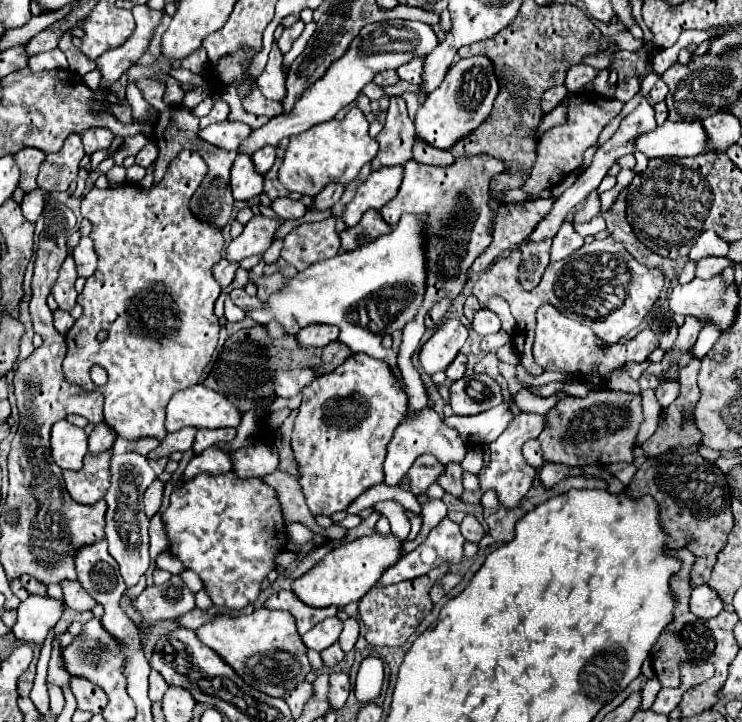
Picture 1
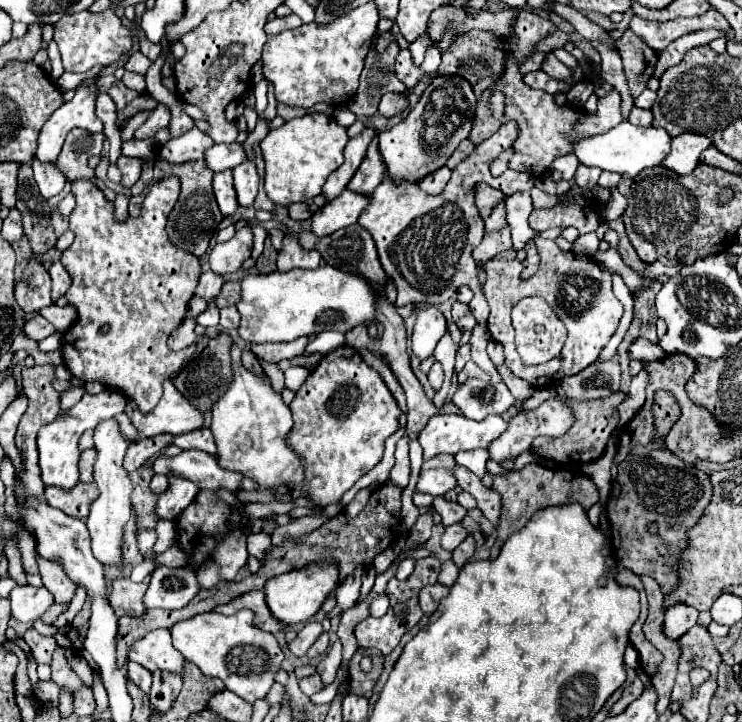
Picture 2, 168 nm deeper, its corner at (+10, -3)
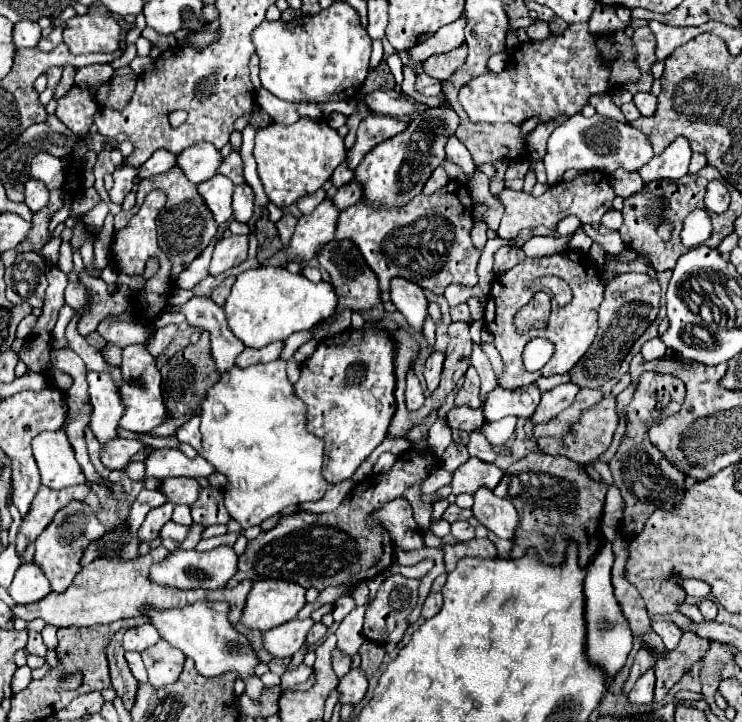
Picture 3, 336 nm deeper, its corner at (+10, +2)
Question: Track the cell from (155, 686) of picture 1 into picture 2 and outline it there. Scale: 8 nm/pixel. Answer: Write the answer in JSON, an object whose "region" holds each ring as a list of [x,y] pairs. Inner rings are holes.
{"region":[[[130,663],[130,665],[128,665],[128,677],[130,677],[130,681],[132,681],[136,687],[140,687],[144,693],[150,691],[152,673],[148,673],[148,669],[144,669],[142,665]]]}

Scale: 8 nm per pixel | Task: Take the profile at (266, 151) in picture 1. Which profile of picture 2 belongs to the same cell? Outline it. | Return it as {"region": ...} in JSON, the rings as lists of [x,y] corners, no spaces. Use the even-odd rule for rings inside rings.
{"region":[[[246,159],[244,163],[236,165],[234,169],[234,189],[238,195],[238,203],[240,205],[252,205],[258,193],[258,185],[260,185],[260,175],[256,171],[254,161]]]}

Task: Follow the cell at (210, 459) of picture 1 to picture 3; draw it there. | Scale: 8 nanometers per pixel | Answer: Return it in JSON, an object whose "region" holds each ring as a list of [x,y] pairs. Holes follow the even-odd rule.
{"region":[[[170,502],[164,504],[164,506],[158,506],[154,510],[150,510],[148,516],[146,516],[146,520],[144,520],[144,524],[138,530],[140,542],[152,542],[152,540],[156,540],[158,534],[160,534],[160,530],[162,530],[162,526],[166,522],[170,522],[172,510],[174,510],[174,504],[170,504]]]}

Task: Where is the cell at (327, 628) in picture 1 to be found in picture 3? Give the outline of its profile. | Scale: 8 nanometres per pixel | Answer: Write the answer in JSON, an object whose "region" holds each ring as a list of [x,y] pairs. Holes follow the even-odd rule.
{"region":[[[294,618],[286,624],[280,624],[268,632],[264,632],[262,634],[264,650],[268,654],[272,654],[274,658],[292,658],[304,644],[306,634],[312,628],[312,624],[314,624],[312,618],[306,618],[306,620]]]}

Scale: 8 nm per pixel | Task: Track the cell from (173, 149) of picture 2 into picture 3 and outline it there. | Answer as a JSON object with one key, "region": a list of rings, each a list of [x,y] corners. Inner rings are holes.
{"region":[[[154,152],[154,154],[142,164],[142,168],[138,170],[136,178],[138,178],[138,180],[146,180],[146,178],[150,178],[150,176],[168,172],[168,170],[172,168],[172,160],[174,160],[174,154],[170,154],[170,152]]]}

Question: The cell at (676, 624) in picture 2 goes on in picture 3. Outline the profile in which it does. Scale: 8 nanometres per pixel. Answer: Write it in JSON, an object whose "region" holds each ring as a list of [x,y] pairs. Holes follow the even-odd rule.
{"region":[[[654,622],[652,630],[662,638],[664,646],[668,650],[674,650],[678,646],[678,642],[680,642],[680,636],[682,636],[682,630],[672,622]]]}

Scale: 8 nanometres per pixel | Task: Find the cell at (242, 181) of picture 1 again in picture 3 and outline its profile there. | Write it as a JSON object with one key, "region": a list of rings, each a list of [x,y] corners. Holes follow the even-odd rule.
{"region":[[[214,176],[198,186],[198,194],[202,196],[204,204],[210,208],[214,222],[220,226],[232,216],[232,190],[234,184],[226,176]]]}

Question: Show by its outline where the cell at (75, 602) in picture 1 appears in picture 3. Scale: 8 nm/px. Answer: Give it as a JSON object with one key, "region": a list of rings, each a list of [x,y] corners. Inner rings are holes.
{"region":[[[72,500],[60,512],[56,512],[52,522],[46,526],[46,530],[34,542],[36,544],[34,560],[44,568],[44,574],[54,592],[64,592],[72,584],[74,576],[82,568],[80,558],[82,558],[84,550],[88,548],[88,544],[92,540],[102,538],[104,534],[106,534],[106,528],[102,526],[102,522],[96,518],[94,510],[84,500]]]}

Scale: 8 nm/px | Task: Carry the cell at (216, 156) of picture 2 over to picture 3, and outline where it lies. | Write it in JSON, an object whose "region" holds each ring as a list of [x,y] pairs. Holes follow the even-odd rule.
{"region":[[[198,142],[180,154],[176,154],[176,166],[184,172],[184,176],[192,184],[200,184],[204,180],[210,180],[216,174],[216,168],[220,166],[222,158],[216,148],[208,142]]]}

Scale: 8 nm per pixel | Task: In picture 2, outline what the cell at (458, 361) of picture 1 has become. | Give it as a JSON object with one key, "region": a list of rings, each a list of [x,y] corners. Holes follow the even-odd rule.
{"region":[[[438,361],[432,365],[432,369],[430,369],[430,373],[428,373],[428,381],[430,381],[430,385],[432,385],[436,391],[442,387],[442,383],[444,383],[444,371],[442,371],[442,365],[440,365]]]}

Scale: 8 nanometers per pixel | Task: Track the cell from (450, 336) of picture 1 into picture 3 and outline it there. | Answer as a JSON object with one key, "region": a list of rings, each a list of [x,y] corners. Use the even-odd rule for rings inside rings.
{"region":[[[392,278],[390,280],[390,302],[404,314],[408,324],[420,332],[424,318],[428,316],[426,310],[426,296],[422,288],[406,278]]]}

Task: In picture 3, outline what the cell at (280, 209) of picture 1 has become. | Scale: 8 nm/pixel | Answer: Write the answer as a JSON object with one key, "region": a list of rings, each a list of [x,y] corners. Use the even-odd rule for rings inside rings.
{"region":[[[322,192],[322,196],[320,194],[312,194],[312,196],[302,196],[296,204],[298,204],[298,208],[300,208],[300,212],[302,214],[308,214],[308,212],[312,212],[320,202],[324,200],[324,192]]]}

